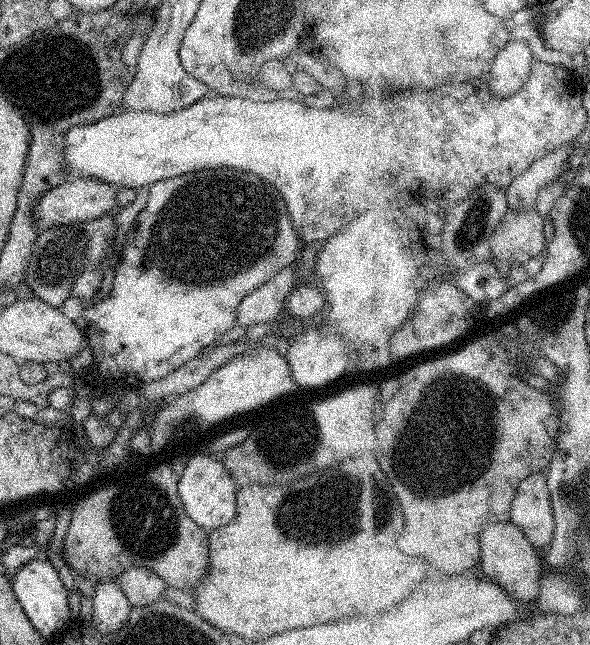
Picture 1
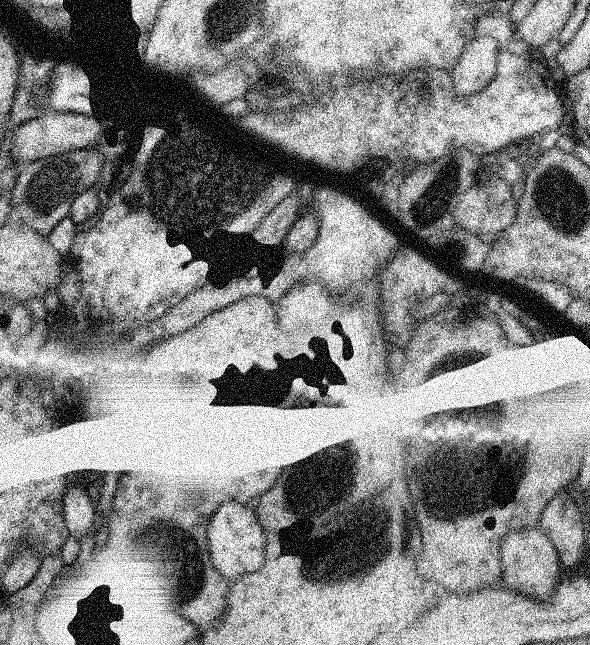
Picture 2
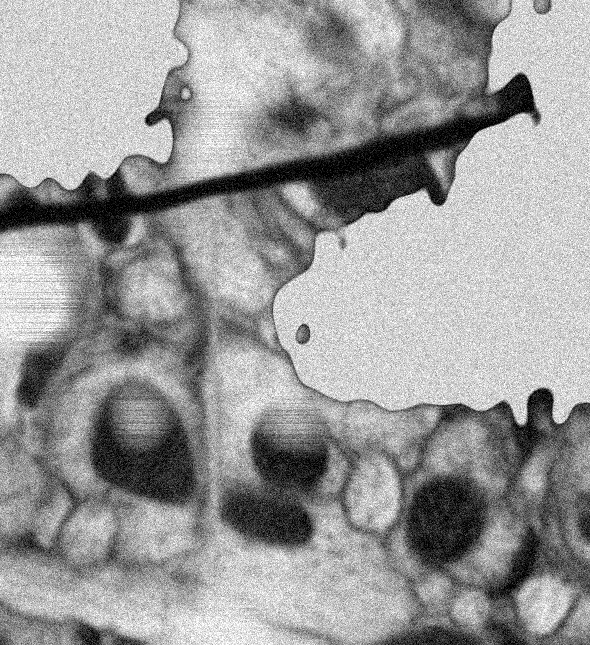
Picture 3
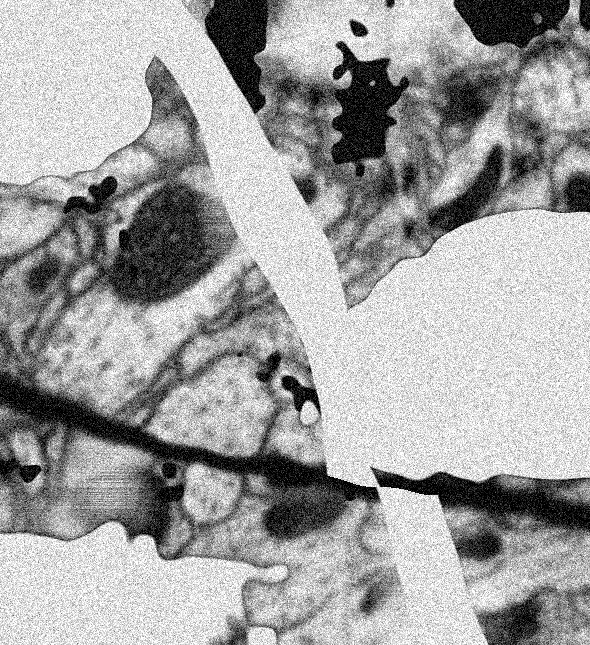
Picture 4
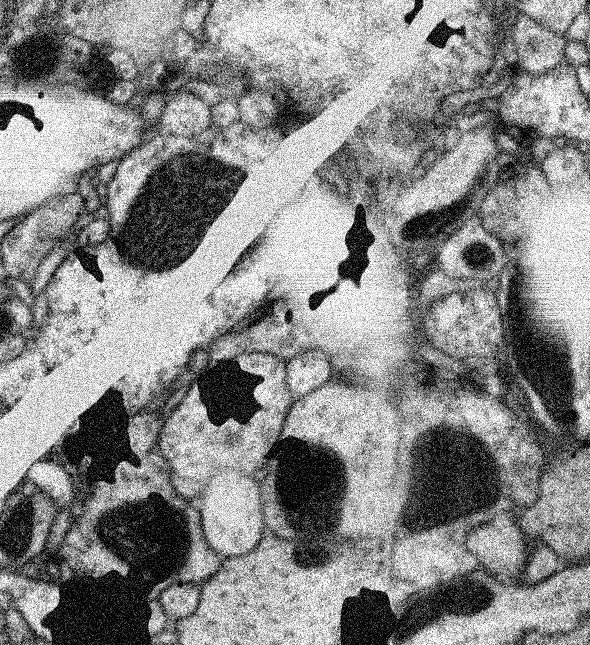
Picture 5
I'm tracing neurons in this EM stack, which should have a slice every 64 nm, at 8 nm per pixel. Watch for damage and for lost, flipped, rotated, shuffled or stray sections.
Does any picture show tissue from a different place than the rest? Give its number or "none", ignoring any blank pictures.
none

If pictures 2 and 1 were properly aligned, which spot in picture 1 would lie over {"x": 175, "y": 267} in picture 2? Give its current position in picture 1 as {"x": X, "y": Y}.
{"x": 184, "y": 323}

